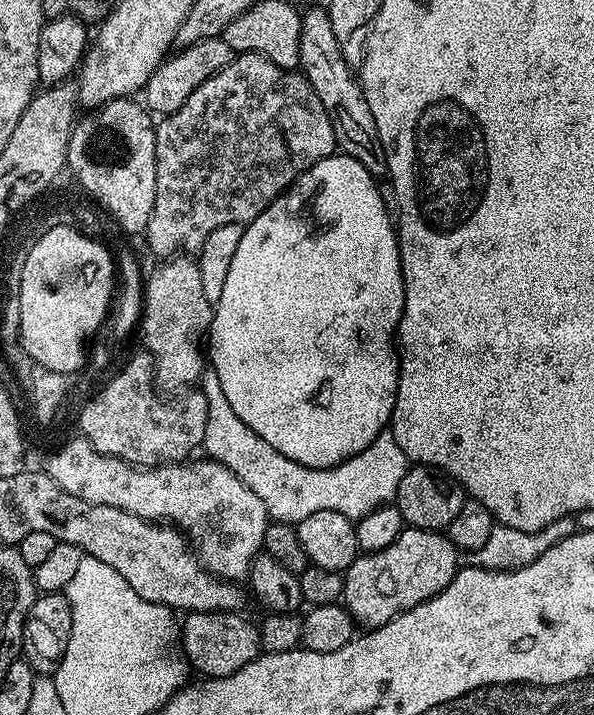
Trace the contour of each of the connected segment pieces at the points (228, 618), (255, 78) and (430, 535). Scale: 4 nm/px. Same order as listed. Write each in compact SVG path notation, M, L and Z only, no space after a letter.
M190 612L184 619L184 652L187 663L204 678L229 676L261 655L260 630L235 612Z
M261 52L239 53L225 68L218 70L218 74L206 78L206 82L202 82L202 86L198 86L198 90L194 90L194 94L190 94L190 98L186 98L186 102L178 106L178 110L174 110L156 124L156 197L154 210L150 214L150 222L146 229L149 250L156 255L156 258L171 258L180 253L199 253L202 242L206 242L206 238L210 238L211 232L218 230L218 226L227 224L246 226L254 218L258 218L258 214L262 214L262 210L266 210L266 206L270 206L273 200L283 194L291 184L296 183L296 179L307 168L333 155L337 148L334 126L322 102L318 102L318 94L314 94L310 82L303 74L296 70L279 68L269 56L264 56Z
M405 526L402 534L386 550L357 555L356 561L344 569L342 603L361 629L381 628L398 614L434 598L456 576L458 550L443 531Z

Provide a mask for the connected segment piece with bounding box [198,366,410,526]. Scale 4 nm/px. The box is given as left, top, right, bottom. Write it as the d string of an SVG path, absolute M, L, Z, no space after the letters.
M211 366L205 367L198 384L208 407L203 455L225 464L234 475L242 478L242 482L246 482L246 486L250 486L250 490L262 498L269 521L295 526L302 518L318 514L318 510L338 510L338 514L346 514L346 518L355 522L375 508L383 508L395 501L398 486L409 470L410 461L391 431L380 432L378 438L366 446L366 450L346 458L346 462L333 468L302 466L286 458L286 454L278 454L278 450L274 450L266 438L258 438L258 434L254 434L254 430L250 430L250 426L246 426L246 422L234 414L230 402L226 402L226 394L222 394L218 374Z

